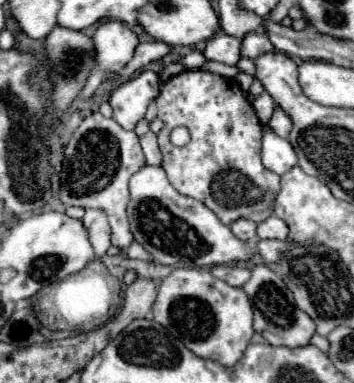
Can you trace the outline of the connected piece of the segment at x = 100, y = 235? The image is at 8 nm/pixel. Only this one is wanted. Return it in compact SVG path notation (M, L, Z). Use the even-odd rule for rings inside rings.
M88 210L82 218L84 228L88 228L88 238L92 240L92 248L96 252L96 256L106 254L106 250L110 248L110 226L106 216L100 210Z

